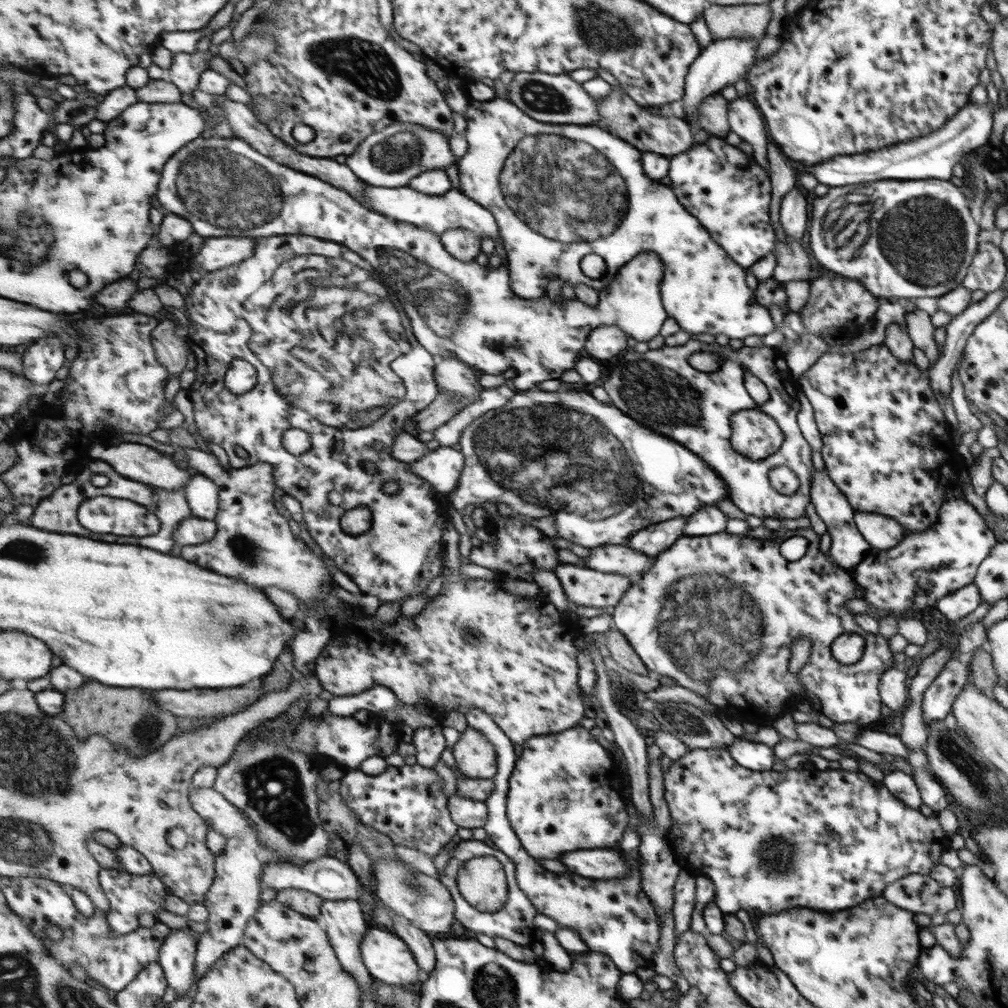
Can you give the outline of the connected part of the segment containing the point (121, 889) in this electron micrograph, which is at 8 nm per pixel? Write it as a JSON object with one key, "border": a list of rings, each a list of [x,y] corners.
{"border":[[[102,869],[100,884],[110,900],[110,911],[107,913],[109,924],[112,930],[123,935],[129,934],[141,926],[141,913],[149,911],[155,915],[159,910],[165,910],[163,900],[169,895],[174,895],[171,889],[154,873],[140,876],[135,873],[128,873],[125,870]]]}

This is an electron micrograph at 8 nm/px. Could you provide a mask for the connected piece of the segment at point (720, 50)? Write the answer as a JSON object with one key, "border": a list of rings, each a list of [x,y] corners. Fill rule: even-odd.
{"border":[[[753,37],[748,39],[728,38],[712,40],[701,49],[701,54],[686,74],[686,91],[683,93],[683,108],[688,114],[695,114],[696,104],[706,96],[719,92],[726,86],[733,86],[737,80],[745,80],[746,72],[756,62],[756,50],[759,41]]]}

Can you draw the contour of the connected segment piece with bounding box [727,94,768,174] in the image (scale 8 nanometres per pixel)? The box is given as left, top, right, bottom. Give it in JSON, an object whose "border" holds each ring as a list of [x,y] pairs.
{"border":[[[746,94],[745,97],[734,98],[731,102],[728,102],[727,105],[727,120],[728,120],[728,130],[729,133],[735,134],[739,133],[741,136],[740,140],[742,142],[747,142],[752,146],[752,156],[754,160],[758,162],[766,170],[768,174],[768,166],[766,159],[765,148],[767,148],[767,142],[765,140],[765,124],[762,119],[762,115],[758,111],[758,108],[751,100],[750,94]]]}

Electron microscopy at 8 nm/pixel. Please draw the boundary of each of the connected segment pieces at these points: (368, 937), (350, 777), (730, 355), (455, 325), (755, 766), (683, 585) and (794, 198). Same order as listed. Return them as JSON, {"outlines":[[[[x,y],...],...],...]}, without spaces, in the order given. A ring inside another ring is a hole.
{"outlines":[[[[368,926],[361,945],[363,962],[377,982],[409,986],[423,982],[427,974],[419,968],[414,953],[398,933]]],[[[418,762],[397,767],[389,765],[379,776],[369,776],[360,769],[349,769],[340,784],[342,797],[351,811],[357,813],[361,823],[383,833],[395,845],[416,849],[422,861],[439,856],[459,832],[459,826],[453,822],[449,812],[450,798],[443,790],[441,776]]],[[[690,339],[683,346],[663,346],[643,354],[625,354],[613,366],[609,378],[603,382],[603,388],[615,408],[627,412],[627,416],[639,420],[645,428],[655,428],[655,432],[661,436],[686,446],[687,450],[706,461],[707,468],[713,469],[726,485],[728,498],[745,515],[793,520],[805,514],[805,505],[810,502],[811,473],[814,470],[810,459],[811,450],[795,422],[800,403],[797,391],[793,388],[794,379],[777,348],[742,346],[739,350],[732,350],[728,345],[703,344]],[[695,352],[717,352],[723,362],[715,372],[697,372],[687,364],[687,356]],[[747,372],[759,379],[768,390],[769,398],[761,406],[751,400],[743,387],[743,377]],[[744,409],[756,409],[767,414],[781,429],[783,442],[773,454],[761,460],[752,461],[735,452],[731,446],[729,417]],[[777,466],[787,466],[797,477],[799,485],[793,494],[779,494],[769,484],[769,471]]],[[[207,136],[207,139],[200,138],[195,140],[194,143],[191,143],[179,151],[177,155],[174,155],[173,158],[165,163],[156,198],[167,212],[177,213],[187,220],[190,220],[194,224],[196,233],[204,239],[209,237],[242,236],[259,239],[261,237],[273,236],[273,234],[309,234],[309,236],[313,234],[313,236],[319,236],[319,238],[325,238],[325,240],[333,240],[333,242],[339,242],[339,244],[347,244],[351,250],[359,252],[365,260],[373,264],[375,270],[381,274],[383,282],[385,282],[385,284],[389,286],[389,290],[393,292],[393,296],[391,297],[394,298],[396,302],[401,302],[403,305],[405,304],[405,310],[409,312],[408,317],[411,319],[417,341],[421,343],[424,348],[427,348],[432,356],[441,356],[442,359],[449,358],[451,355],[457,356],[459,360],[465,362],[465,364],[469,364],[469,367],[475,368],[475,370],[479,370],[483,372],[483,374],[505,376],[505,378],[507,378],[507,380],[505,380],[507,386],[513,388],[514,391],[529,390],[529,388],[533,388],[535,384],[541,384],[541,382],[545,382],[545,380],[557,380],[557,378],[561,378],[563,370],[571,370],[571,368],[573,368],[577,354],[583,350],[583,342],[585,342],[587,334],[589,334],[593,328],[597,328],[597,326],[603,327],[613,324],[613,326],[623,328],[623,332],[627,332],[629,338],[633,338],[633,340],[637,342],[647,342],[649,338],[657,336],[659,328],[661,328],[661,324],[663,324],[663,320],[669,316],[663,307],[660,294],[661,272],[663,272],[663,270],[661,270],[661,261],[655,254],[643,254],[643,256],[637,256],[631,264],[625,263],[625,266],[617,272],[615,280],[611,279],[611,282],[603,290],[598,291],[598,303],[595,307],[585,306],[584,303],[581,304],[576,297],[574,299],[564,299],[561,296],[560,303],[553,302],[553,300],[547,296],[544,296],[541,300],[527,300],[526,297],[521,297],[518,293],[515,293],[510,285],[510,268],[508,267],[507,260],[503,260],[502,264],[496,269],[491,267],[488,263],[483,267],[476,261],[461,261],[458,257],[451,256],[451,253],[447,252],[441,234],[431,232],[430,229],[416,224],[391,219],[375,210],[371,210],[371,208],[361,204],[360,201],[355,200],[355,197],[351,196],[347,191],[337,188],[335,185],[329,184],[319,177],[299,172],[298,169],[291,168],[290,165],[279,164],[278,161],[260,153],[258,149],[249,142],[244,139],[239,140],[237,136],[231,136],[231,138]]],[[[745,736],[734,737],[733,742],[725,749],[743,768],[755,772],[771,771],[775,762],[773,750],[769,746]]],[[[797,528],[786,531],[781,536],[776,538],[756,539],[748,536],[735,536],[727,532],[718,532],[717,534],[708,534],[707,536],[679,536],[678,539],[663,552],[652,558],[650,565],[640,576],[634,578],[633,582],[625,589],[623,596],[617,601],[613,607],[611,617],[615,628],[626,638],[629,646],[635,651],[635,654],[641,659],[641,662],[650,670],[651,676],[655,676],[657,680],[660,676],[668,676],[677,683],[677,686],[696,692],[699,697],[707,699],[712,705],[719,708],[722,703],[733,708],[734,715],[747,724],[747,720],[757,720],[761,726],[771,726],[775,719],[778,719],[785,713],[791,713],[795,710],[795,706],[800,701],[808,700],[808,693],[812,692],[819,699],[820,712],[829,720],[838,723],[855,722],[859,729],[862,726],[875,722],[879,716],[879,708],[877,708],[877,680],[881,680],[882,672],[886,671],[887,666],[893,666],[891,662],[891,648],[888,640],[875,633],[865,632],[859,628],[855,616],[847,612],[844,604],[850,598],[857,596],[859,585],[853,579],[853,571],[842,569],[839,565],[833,563],[831,558],[825,553],[821,553],[818,549],[819,536],[815,535],[811,528]],[[790,536],[803,536],[808,540],[806,551],[801,558],[795,561],[787,561],[783,556],[779,555],[779,544]],[[840,634],[857,634],[864,640],[864,649],[857,662],[853,664],[839,664],[830,653],[830,644]],[[798,638],[806,638],[810,642],[809,656],[805,664],[796,672],[791,673],[788,670],[788,662],[790,659],[790,646],[794,640]]],[[[795,187],[780,200],[778,220],[786,236],[799,241],[807,226],[809,198],[803,197]]]]}

